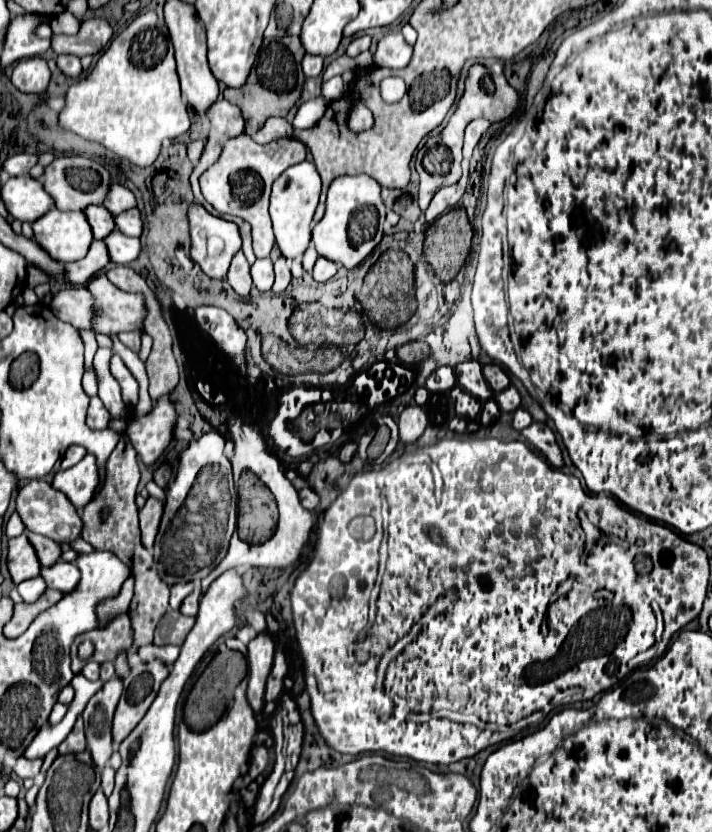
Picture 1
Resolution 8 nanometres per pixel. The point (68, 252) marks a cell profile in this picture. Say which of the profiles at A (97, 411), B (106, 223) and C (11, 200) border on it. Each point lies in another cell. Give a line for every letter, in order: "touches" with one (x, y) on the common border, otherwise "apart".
A: apart
B: touches (89, 224)
C: touches (44, 214)

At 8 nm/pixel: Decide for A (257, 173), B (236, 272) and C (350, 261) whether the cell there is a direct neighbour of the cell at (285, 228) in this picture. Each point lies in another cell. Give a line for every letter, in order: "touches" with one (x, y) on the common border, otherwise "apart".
A: touches (269, 199)
B: apart
C: touches (311, 233)

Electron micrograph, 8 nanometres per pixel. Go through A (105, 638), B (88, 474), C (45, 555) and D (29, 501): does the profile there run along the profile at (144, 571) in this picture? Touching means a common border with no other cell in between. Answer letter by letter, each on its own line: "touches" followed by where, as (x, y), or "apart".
A: touches (131, 627)
B: touches (87, 502)
C: apart
D: touches (82, 523)

